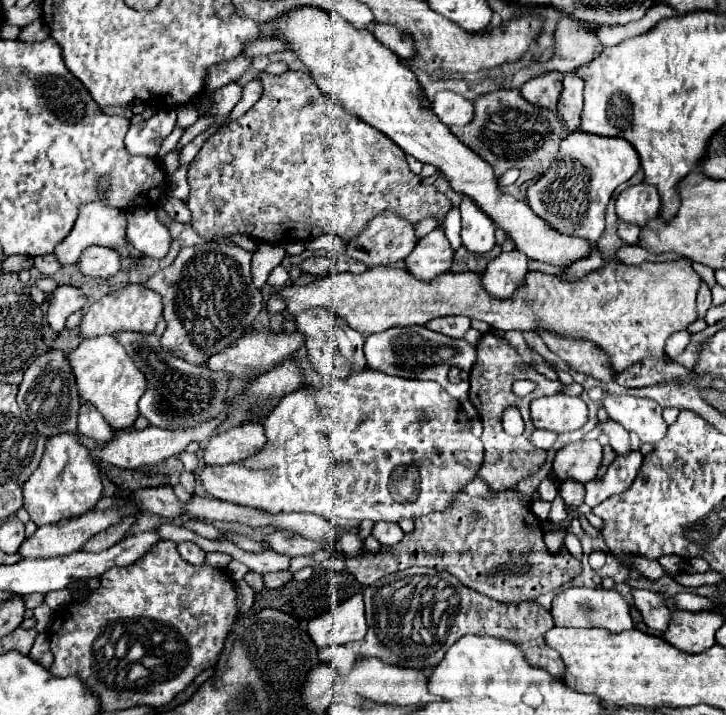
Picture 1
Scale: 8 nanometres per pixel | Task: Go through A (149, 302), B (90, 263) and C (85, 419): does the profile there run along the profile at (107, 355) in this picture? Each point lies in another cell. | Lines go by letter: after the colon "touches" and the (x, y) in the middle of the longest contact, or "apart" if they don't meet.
A: touches (98, 335)
B: apart
C: touches (100, 413)

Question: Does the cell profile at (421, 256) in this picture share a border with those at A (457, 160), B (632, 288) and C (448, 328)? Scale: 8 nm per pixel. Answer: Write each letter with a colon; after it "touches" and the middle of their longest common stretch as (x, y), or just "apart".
A: apart
B: touches (421, 279)
C: apart

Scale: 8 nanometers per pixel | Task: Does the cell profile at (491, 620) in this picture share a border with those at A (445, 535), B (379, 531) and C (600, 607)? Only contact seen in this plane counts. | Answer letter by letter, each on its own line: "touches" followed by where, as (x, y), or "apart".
A: touches (453, 576)
B: apart
C: touches (551, 616)

